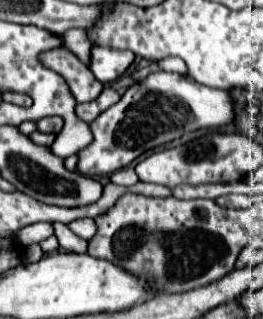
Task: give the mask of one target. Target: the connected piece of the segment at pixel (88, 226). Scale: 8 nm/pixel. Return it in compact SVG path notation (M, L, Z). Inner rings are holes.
M93 219L73 221L69 227L71 227L71 231L73 231L75 235L79 235L79 237L85 239L85 241L91 241L91 239L95 237L95 233L97 233L97 223L95 223Z

